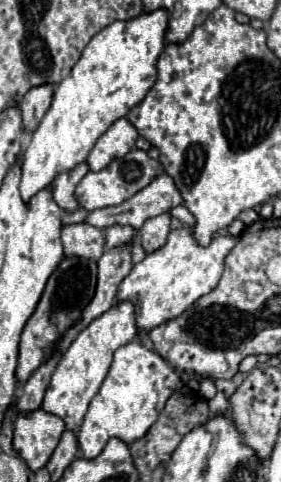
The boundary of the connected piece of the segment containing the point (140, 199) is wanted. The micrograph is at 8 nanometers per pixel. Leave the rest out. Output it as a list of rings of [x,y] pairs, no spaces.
[[[161,174],[147,188],[139,190],[133,198],[125,200],[123,204],[89,212],[85,222],[99,230],[105,230],[109,226],[133,226],[139,230],[145,224],[145,220],[169,212],[181,202],[183,200],[171,176]]]

